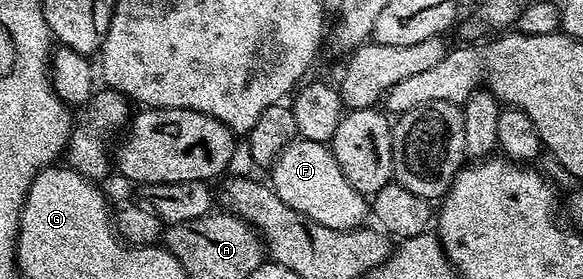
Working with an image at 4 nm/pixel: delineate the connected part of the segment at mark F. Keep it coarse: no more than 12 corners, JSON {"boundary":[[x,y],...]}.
{"boundary":[[291,141],[270,173],[282,203],[358,229],[369,202],[325,142]]}

